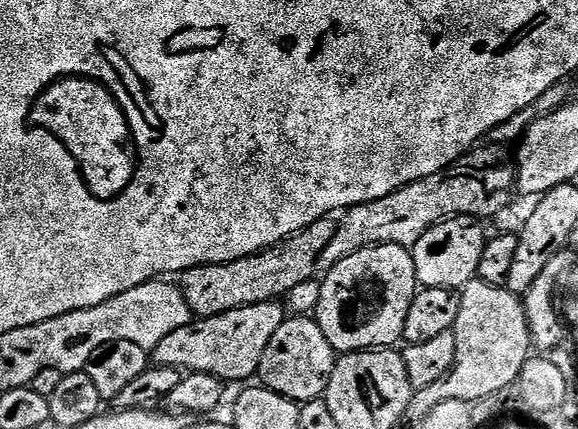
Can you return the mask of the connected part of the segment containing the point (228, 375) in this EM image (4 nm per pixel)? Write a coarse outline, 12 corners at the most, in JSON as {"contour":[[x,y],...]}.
{"contour":[[275,300],[197,318],[151,356],[254,379],[286,319]]}

